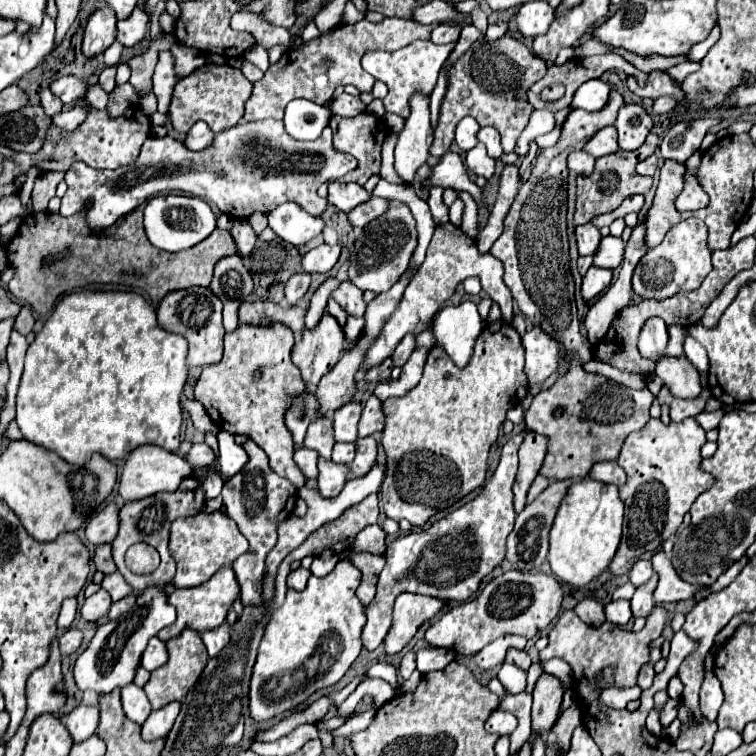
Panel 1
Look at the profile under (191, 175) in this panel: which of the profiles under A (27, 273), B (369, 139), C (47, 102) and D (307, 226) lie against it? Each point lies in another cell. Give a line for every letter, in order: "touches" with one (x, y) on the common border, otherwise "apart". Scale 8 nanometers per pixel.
A: touches (83, 218)
B: touches (343, 151)
C: apart
D: touches (299, 204)

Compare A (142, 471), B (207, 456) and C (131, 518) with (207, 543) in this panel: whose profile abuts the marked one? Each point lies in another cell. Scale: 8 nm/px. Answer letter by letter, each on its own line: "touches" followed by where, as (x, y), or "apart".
A: apart
B: apart
C: touches (168, 541)

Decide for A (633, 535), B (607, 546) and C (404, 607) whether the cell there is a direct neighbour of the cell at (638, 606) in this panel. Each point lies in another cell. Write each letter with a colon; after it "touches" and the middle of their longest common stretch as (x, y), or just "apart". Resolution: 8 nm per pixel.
A: apart
B: apart
C: apart

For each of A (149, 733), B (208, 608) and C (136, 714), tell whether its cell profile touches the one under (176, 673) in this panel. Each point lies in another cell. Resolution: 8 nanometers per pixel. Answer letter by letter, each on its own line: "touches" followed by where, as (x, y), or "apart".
A: touches (167, 704)
B: touches (182, 630)
C: touches (147, 698)

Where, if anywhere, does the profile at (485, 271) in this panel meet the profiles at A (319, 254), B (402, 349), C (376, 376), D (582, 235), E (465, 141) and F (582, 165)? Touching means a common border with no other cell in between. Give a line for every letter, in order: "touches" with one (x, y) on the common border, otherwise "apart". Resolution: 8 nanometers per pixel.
A: apart
B: touches (400, 340)
C: touches (378, 364)
D: apart
E: apart
F: apart

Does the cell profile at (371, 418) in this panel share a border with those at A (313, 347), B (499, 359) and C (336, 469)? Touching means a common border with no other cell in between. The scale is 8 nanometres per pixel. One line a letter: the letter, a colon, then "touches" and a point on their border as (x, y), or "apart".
A: apart
B: touches (385, 416)
C: apart

